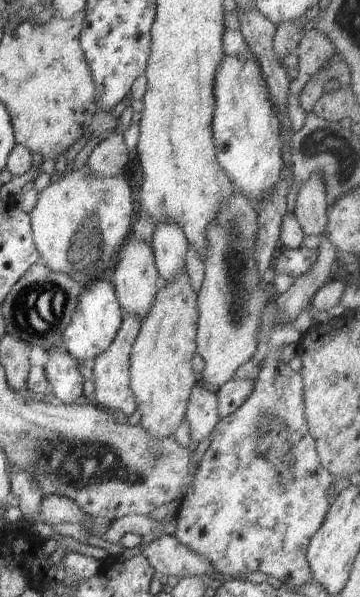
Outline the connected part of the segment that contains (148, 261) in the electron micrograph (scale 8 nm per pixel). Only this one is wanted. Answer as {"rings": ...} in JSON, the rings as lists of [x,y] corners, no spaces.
{"rings":[[[129,235],[125,239],[121,250],[117,253],[116,267],[112,274],[113,279],[111,282],[115,287],[115,294],[124,315],[136,314],[142,321],[143,317],[146,317],[146,314],[152,307],[161,277],[155,264],[154,252],[151,245],[144,240]]]}

